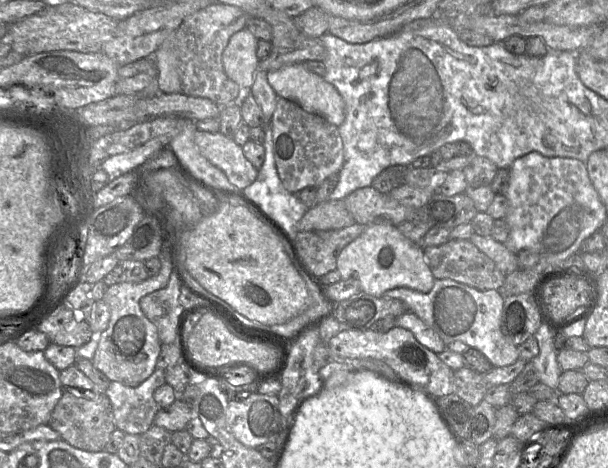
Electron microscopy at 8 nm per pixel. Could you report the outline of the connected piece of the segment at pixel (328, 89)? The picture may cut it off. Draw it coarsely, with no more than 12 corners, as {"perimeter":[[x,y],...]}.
{"perimeter":[[303,63],[268,71],[278,97],[336,127],[344,122],[338,90]]}

